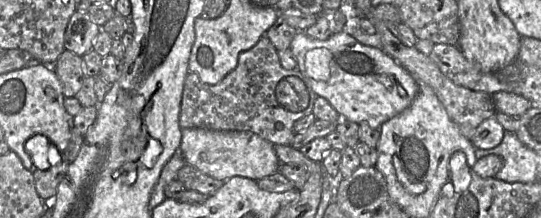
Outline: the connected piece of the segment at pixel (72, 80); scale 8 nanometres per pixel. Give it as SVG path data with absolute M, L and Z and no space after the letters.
M64 50L51 67L62 84L64 96L67 98L75 97L87 77L83 58L74 52Z

